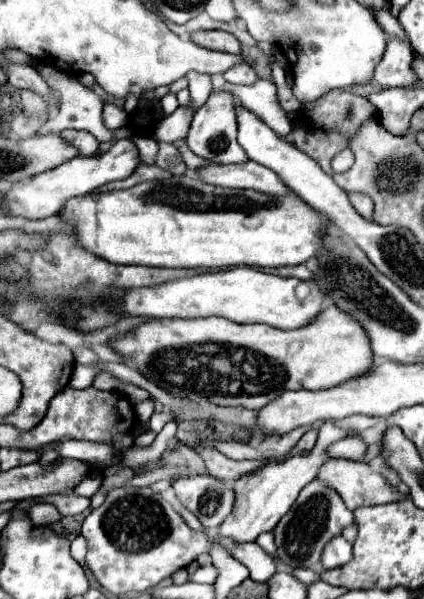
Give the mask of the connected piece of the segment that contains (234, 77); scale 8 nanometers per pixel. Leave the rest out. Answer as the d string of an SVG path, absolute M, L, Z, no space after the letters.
M245 62L235 64L235 66L229 68L223 76L225 76L225 80L231 82L231 84L253 84L253 82L257 80L255 70L253 70L249 64L245 64Z

